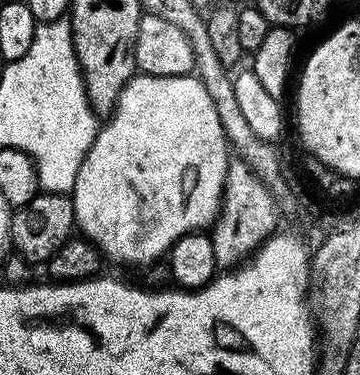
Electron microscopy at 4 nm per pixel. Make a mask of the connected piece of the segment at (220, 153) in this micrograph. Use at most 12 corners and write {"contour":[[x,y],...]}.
{"contour":[[134,74],[76,230],[153,263],[212,228],[227,142],[197,78]]}

